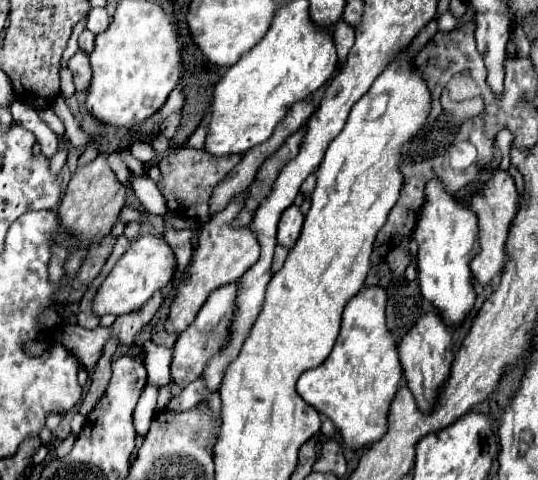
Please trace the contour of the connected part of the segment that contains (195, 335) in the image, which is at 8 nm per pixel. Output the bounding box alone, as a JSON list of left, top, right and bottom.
[172,282,236,388]

